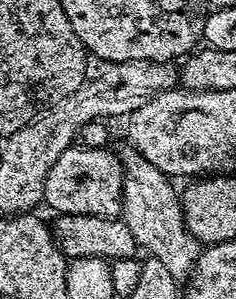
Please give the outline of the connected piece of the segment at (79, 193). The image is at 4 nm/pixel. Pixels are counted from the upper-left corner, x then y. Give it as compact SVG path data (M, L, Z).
M69 148L61 152L58 160L54 160L54 164L50 168L50 172L46 176L46 186L44 188L44 202L46 206L52 209L56 214L93 214L94 216L102 216L103 218L115 218L121 213L122 203L124 200L124 168L120 164L119 157L115 153L111 154L111 149L85 149L85 148Z

